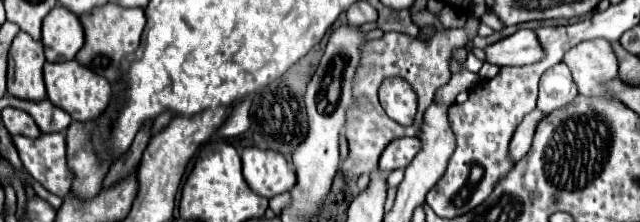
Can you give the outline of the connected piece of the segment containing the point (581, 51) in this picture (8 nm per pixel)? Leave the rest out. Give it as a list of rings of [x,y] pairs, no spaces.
[[[605,39],[583,41],[565,53],[565,65],[573,73],[573,81],[581,95],[589,97],[613,97],[603,87],[605,81],[619,77],[619,61]]]

